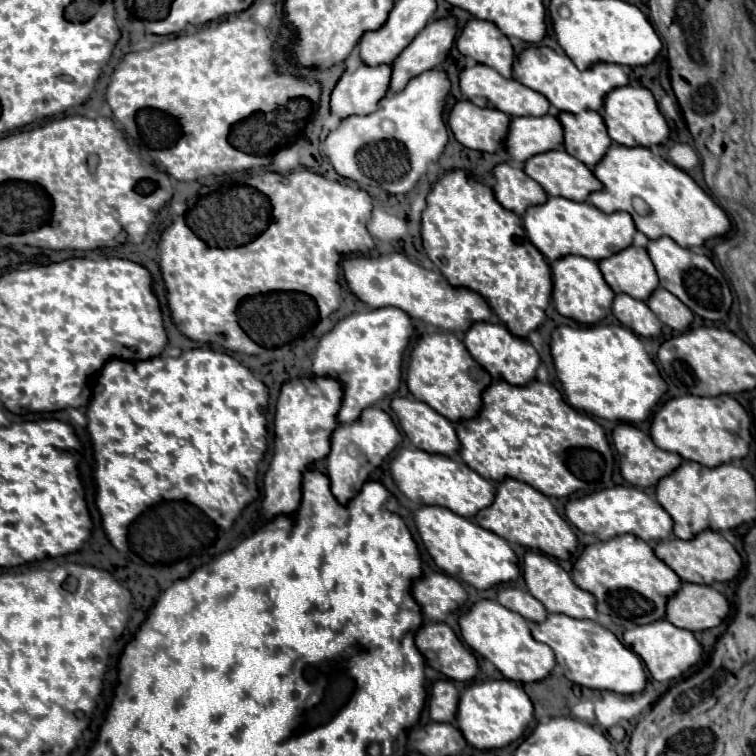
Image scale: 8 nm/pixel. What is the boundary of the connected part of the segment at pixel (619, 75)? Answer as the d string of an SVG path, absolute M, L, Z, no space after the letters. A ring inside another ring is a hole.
M547 46L525 48L513 64L513 76L521 84L541 92L551 102L551 106L555 106L557 110L565 110L565 112L581 112L581 110L599 112L605 90L613 90L613 86L625 86L629 82L627 74L621 70L619 64L597 62L589 66L587 70L577 70L577 66L565 54L557 54L555 50Z

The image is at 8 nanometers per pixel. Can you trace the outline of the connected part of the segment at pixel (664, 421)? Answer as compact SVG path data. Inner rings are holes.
M689 394L671 398L661 406L661 410L653 416L651 422L651 438L661 450L675 452L683 460L691 460L701 466L713 468L747 456L751 442L749 428L749 414L731 396L723 394L715 398L701 398Z

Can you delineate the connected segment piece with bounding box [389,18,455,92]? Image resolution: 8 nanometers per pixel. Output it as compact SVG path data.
M453 18L435 20L427 24L391 64L393 74L391 74L389 90L401 92L411 78L441 66L451 50L453 40L455 40Z

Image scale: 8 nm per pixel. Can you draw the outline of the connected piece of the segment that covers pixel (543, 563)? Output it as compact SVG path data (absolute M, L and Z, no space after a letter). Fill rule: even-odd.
M525 552L523 558L523 578L527 584L527 590L547 608L547 612L557 612L557 614L567 614L571 618L597 618L595 612L595 602L593 596L585 590L581 590L571 576L549 556L541 554L541 552Z

